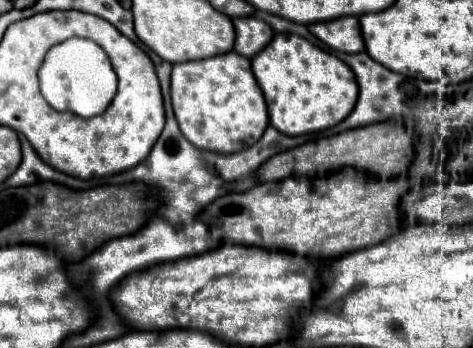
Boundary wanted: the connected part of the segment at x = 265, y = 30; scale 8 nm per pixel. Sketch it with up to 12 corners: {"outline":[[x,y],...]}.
{"outline":[[257,17],[233,19],[233,49],[255,57],[273,39]]}

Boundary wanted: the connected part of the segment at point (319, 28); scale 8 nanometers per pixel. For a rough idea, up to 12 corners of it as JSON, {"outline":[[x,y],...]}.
{"outline":[[357,17],[313,23],[309,31],[341,53],[361,53]]}

